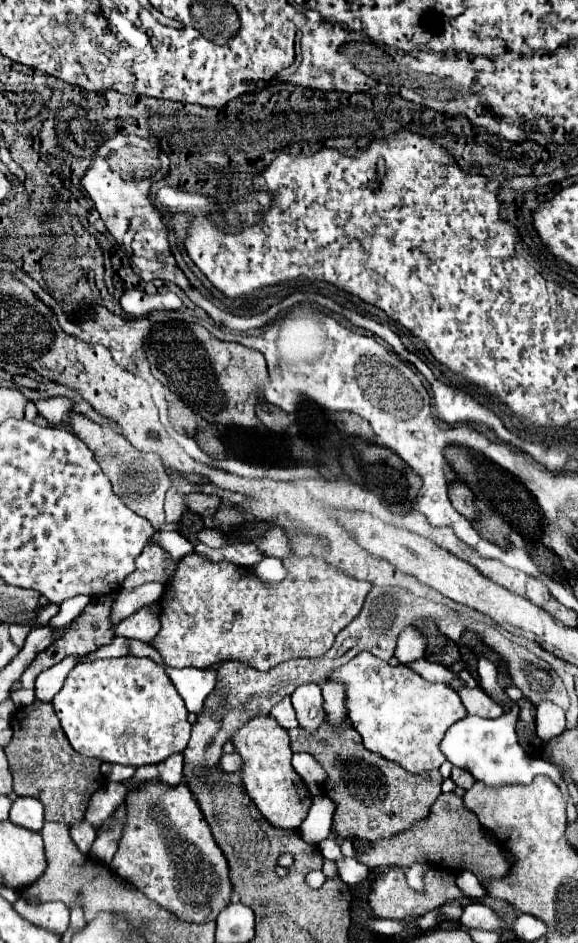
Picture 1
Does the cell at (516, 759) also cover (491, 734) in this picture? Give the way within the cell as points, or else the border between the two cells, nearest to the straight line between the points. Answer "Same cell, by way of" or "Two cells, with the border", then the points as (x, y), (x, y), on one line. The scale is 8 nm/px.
Same cell, by way of (500, 751)

